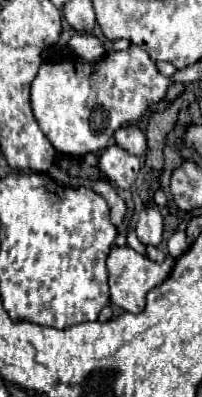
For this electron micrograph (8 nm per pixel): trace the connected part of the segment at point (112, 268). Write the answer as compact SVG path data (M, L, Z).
M113 245L109 255L107 255L107 273L109 273L109 293L111 293L111 303L115 303L117 307L121 307L123 311L129 313L141 313L145 309L145 295L149 293L149 289L161 285L167 275L171 273L173 267L173 259L169 257L165 263L155 263L151 259L147 259L145 255L139 255L137 251L133 251L129 245Z

